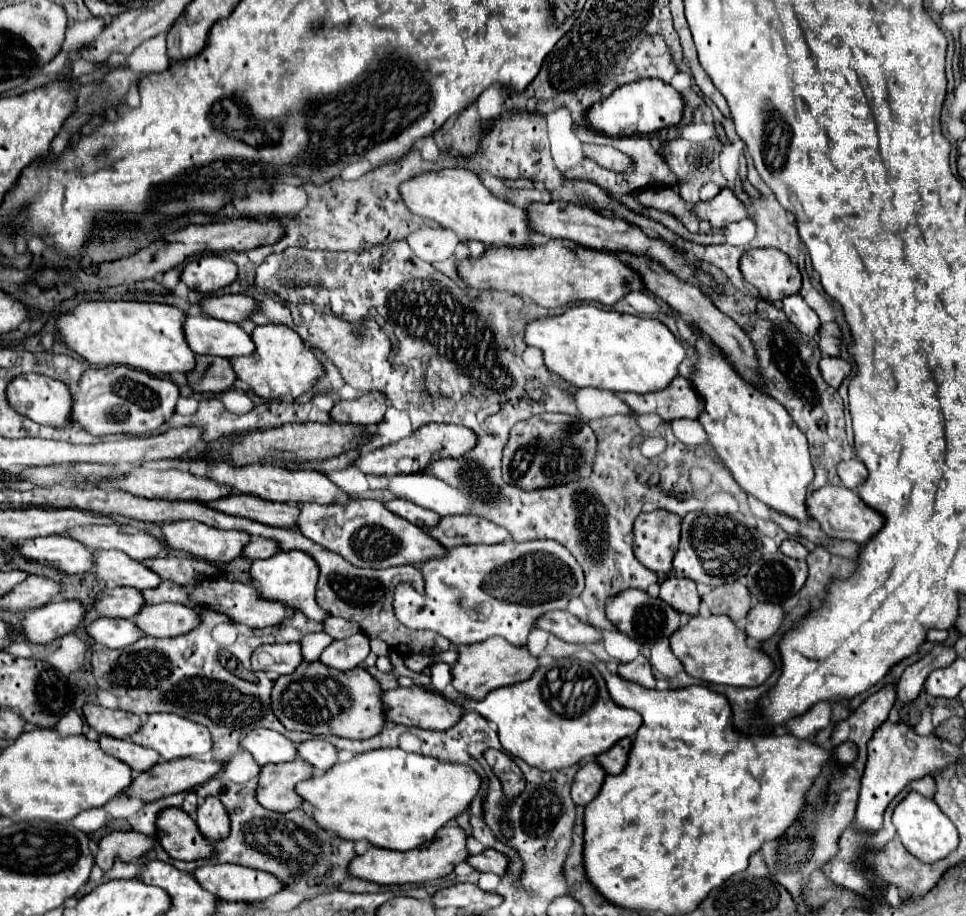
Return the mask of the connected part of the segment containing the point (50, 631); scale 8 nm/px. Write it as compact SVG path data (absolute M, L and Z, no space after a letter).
M52 601L46 607L26 611L20 631L30 643L48 643L74 631L84 619L84 607L78 601Z

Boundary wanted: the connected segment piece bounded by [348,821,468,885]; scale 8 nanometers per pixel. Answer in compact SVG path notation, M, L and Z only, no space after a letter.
M450 821L438 835L434 837L434 843L428 843L424 847L416 847L414 851L388 851L370 847L364 855L356 855L348 865L348 875L364 881L372 881L378 885L404 885L404 883L424 883L438 877L448 875L454 871L454 867L468 857L466 851L466 833L458 827L458 823Z

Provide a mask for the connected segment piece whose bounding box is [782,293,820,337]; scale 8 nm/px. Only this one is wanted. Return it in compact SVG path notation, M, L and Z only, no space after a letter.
M798 293L782 299L782 311L790 319L790 323L794 323L798 327L800 333L804 333L808 337L816 337L818 327L820 327L818 315L806 305L806 301Z

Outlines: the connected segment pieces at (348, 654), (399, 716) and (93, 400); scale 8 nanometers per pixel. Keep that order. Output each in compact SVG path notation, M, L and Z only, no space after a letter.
M356 633L344 641L334 641L320 657L320 661L334 669L354 669L364 661L370 653L368 637L364 633Z
M398 687L380 697L386 721L420 729L446 729L460 719L454 703L422 687Z
M124 365L88 369L80 379L80 391L72 393L72 423L80 423L92 435L144 435L158 429L172 417L178 395L180 391L176 383L146 371L130 369Z

